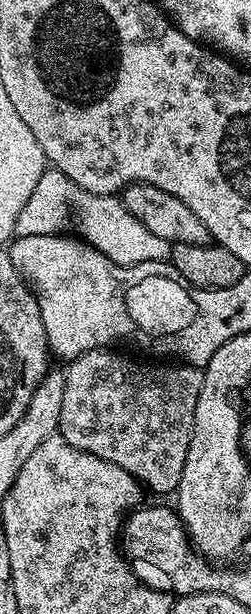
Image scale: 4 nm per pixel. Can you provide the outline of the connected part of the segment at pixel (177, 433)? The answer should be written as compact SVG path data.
M96 348L95 350L87 350L78 360L68 361L67 367L64 369L63 410L59 414L59 422L57 423L59 434L67 442L71 442L71 446L75 446L79 450L87 450L99 458L110 460L119 466L123 466L123 470L127 470L127 474L131 474L137 479L138 484L144 486L148 491L150 488L153 492L176 493L179 486L179 478L183 474L183 462L187 462L187 450L189 449L193 423L195 422L195 402L199 398L199 390L203 390L204 371L184 362L140 364L139 361L132 360L129 356L120 356L117 352L120 351L110 350L109 348Z

